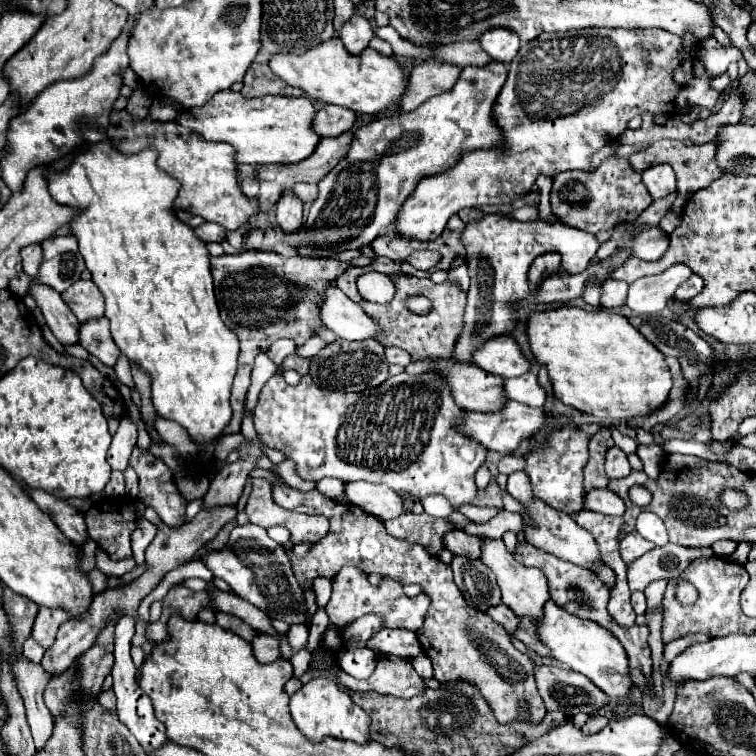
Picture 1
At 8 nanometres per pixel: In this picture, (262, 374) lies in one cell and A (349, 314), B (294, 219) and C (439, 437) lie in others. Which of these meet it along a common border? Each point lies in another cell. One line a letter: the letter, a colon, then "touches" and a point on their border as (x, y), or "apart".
A: apart
B: apart
C: touches (259, 391)

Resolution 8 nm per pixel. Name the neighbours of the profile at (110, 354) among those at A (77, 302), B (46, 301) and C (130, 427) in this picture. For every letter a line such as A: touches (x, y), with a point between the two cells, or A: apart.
A: touches (91, 319)
B: touches (77, 333)
C: apart

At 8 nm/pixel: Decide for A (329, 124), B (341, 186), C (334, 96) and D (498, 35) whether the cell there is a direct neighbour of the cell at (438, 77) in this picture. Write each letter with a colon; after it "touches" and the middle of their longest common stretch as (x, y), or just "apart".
A: apart
B: touches (435, 95)
C: touches (404, 93)
D: apart

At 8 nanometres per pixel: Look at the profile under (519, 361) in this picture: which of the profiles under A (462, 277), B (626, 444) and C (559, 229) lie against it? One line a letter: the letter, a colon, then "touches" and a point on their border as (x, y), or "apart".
A: apart
B: apart
C: touches (485, 341)

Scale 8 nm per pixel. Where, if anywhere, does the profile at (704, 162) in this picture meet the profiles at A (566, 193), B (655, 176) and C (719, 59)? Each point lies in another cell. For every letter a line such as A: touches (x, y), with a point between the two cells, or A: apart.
A: touches (633, 167)
B: touches (672, 169)
C: apart

